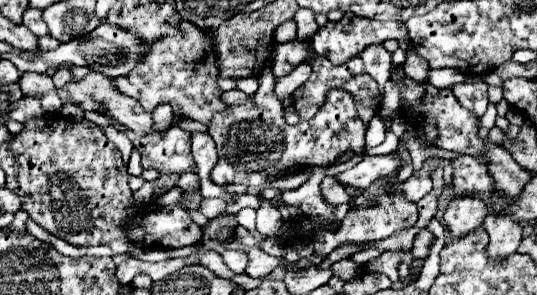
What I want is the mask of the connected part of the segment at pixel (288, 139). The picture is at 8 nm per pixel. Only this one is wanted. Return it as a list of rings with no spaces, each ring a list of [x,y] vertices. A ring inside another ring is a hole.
[[[268,64],[268,68],[260,72],[260,88],[252,96],[252,100],[244,106],[230,106],[228,110],[234,112],[224,114],[222,124],[216,122],[212,130],[212,138],[220,152],[220,160],[210,174],[212,182],[258,186],[270,180],[268,170],[274,170],[274,178],[280,178],[284,174],[292,174],[308,166],[326,166],[346,150],[352,150],[356,154],[364,152],[366,126],[356,116],[354,98],[350,92],[342,88],[328,90],[324,104],[320,106],[320,110],[310,122],[302,120],[296,126],[288,126],[284,120],[282,102],[278,102],[278,98],[272,96],[274,80],[276,78]]]

